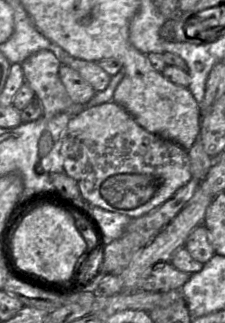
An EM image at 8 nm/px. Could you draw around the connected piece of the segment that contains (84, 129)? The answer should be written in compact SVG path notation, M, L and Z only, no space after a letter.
M114 101L85 107L70 119L61 143L61 155L64 172L77 182L80 193L90 204L130 218L157 209L192 178L188 150L147 131Z

